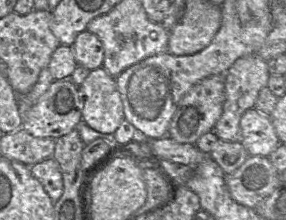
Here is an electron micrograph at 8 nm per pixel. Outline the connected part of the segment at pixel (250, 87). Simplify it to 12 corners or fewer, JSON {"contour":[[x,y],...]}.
{"contour":[[239,58],[227,70],[223,111],[212,130],[242,142],[241,117],[267,86],[268,62]]}

